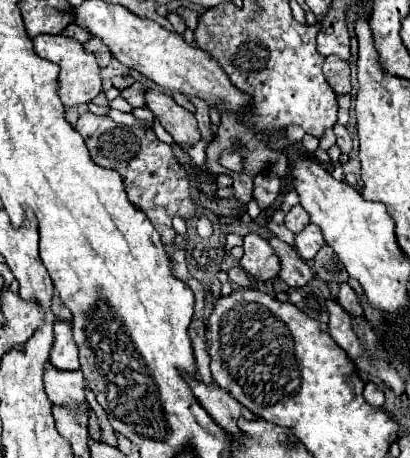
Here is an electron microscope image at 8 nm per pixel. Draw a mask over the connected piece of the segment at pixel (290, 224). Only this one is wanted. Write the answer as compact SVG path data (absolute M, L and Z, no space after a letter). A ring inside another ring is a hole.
M296 204L288 214L286 214L286 220L284 220L284 226L288 230L292 230L294 234L302 232L306 228L306 224L310 224L310 216L308 212L304 212L304 208L300 204Z

